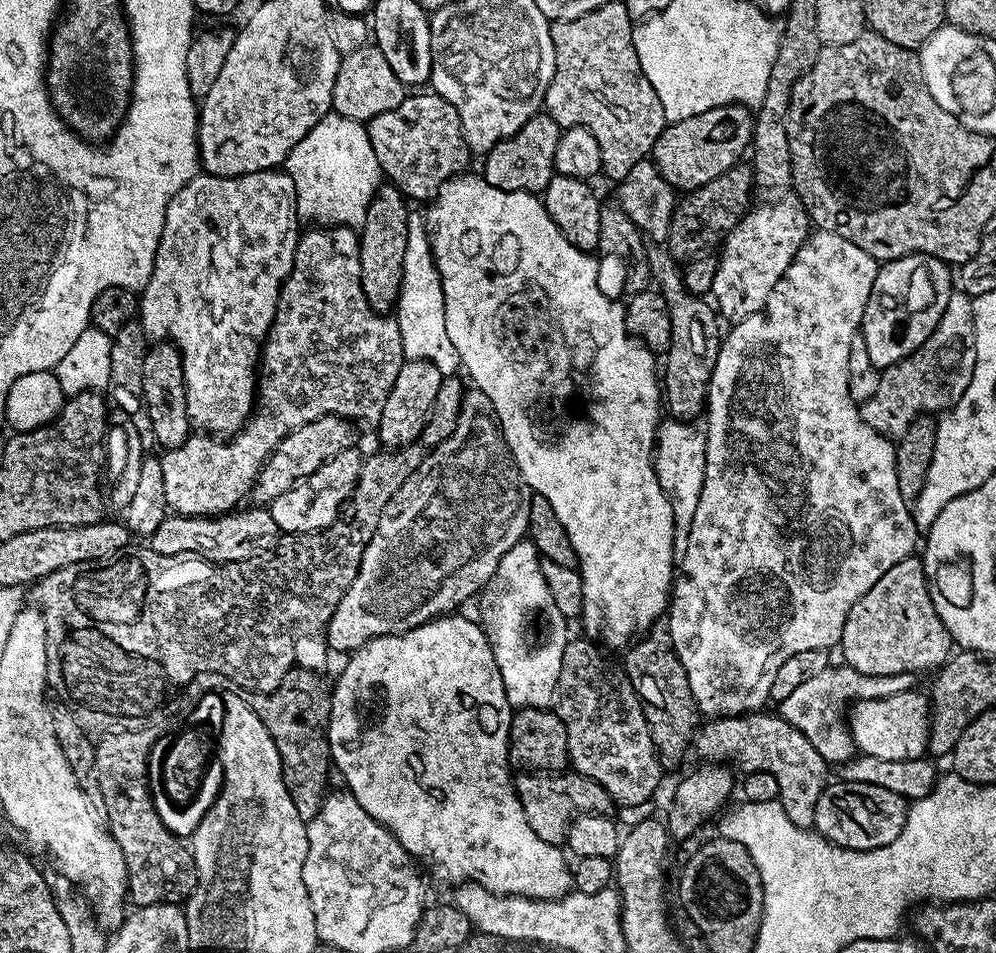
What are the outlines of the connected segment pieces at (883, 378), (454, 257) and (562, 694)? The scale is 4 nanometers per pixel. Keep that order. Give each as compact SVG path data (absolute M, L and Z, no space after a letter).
M959 290L953 291L952 295L948 297L946 302L946 310L942 314L942 318L938 322L938 326L930 334L930 338L926 338L926 342L922 342L922 346L918 346L918 350L914 350L914 354L910 354L902 362L898 362L894 366L883 369L880 374L880 381L878 382L878 391L874 393L874 398L870 398L865 404L859 405L860 417L866 421L873 430L878 434L887 436L889 438L899 438L906 434L906 430L914 421L921 419L925 414L932 414L928 412L943 413L945 410L952 407L958 402L958 398L962 398L962 394L966 390L966 386L970 386L970 378L974 374L974 362L976 361L976 335L974 334L974 314L972 313L973 297L967 296L966 293Z
M457 174L447 180L427 205L428 213L422 216L424 229L430 237L432 258L436 261L436 269L440 275L446 334L450 342L454 342L454 350L458 350L463 371L468 371L471 383L480 388L486 398L490 398L496 412L496 422L512 452L520 477L535 495L550 502L554 514L558 514L558 522L562 522L570 538L582 578L582 610L578 620L579 623L584 623L583 635L597 641L605 640L606 643L623 649L629 641L647 632L667 613L674 583L672 501L662 490L656 468L652 465L656 430L662 419L662 384L658 379L658 360L645 344L628 334L628 328L624 325L625 305L615 304L610 297L604 296L600 289L600 268L595 260L597 257L591 252L583 252L568 241L566 234L562 234L562 230L558 230L558 226L550 218L539 195L498 190L498 186L490 186L490 182L486 182L483 175L468 175Z
M579 639L564 644L562 674L558 674L554 701L554 711L566 726L571 767L600 783L613 802L621 801L628 808L644 804L655 794L662 769L646 726L644 708L623 671L615 672L591 639Z

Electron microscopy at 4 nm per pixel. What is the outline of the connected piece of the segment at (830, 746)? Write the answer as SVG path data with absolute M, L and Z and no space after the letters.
M829 666L822 670L822 674L814 674L814 678L802 682L802 686L798 686L798 690L790 694L790 698L779 701L778 704L779 715L783 716L786 722L790 722L790 726L802 730L802 734L806 734L814 750L818 750L824 761L832 766L846 763L858 752L846 723L846 709L849 705L861 700L881 700L899 692L913 691L914 688L914 676L911 672L893 676L867 676L858 674L858 670L847 666L839 667Z

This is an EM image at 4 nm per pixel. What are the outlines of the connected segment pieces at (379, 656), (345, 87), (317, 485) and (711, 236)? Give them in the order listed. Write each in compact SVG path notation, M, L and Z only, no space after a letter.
M449 614L440 616L437 620L426 622L422 626L418 626L409 632L403 632L397 636L379 636L370 642L366 642L355 652L347 657L348 660L344 664L344 669L340 672L340 677L336 680L336 685L331 685L330 691L332 694L332 709L330 710L330 722L328 723L328 754L331 763L338 771L344 775L347 791L352 793L352 797L358 802L358 806L362 806L362 810L366 810L366 814L370 814L370 818L374 818L380 824L386 826L386 830L390 830L390 834L394 834L394 838L398 838L398 842L402 842L402 846L411 854L413 861L425 864L432 871L432 876L436 880L445 880L448 886L455 886L465 882L481 884L486 890L496 893L498 896L525 896L531 900L560 900L568 895L573 887L573 869L570 864L564 861L565 853L557 846L544 842L530 830L530 825L526 820L526 814L523 813L522 802L519 801L519 796L516 793L516 785L514 783L514 772L511 772L510 761L508 758L508 735L510 734L510 726L512 725L512 713L514 711L511 702L506 698L506 686L502 686L502 674L498 670L498 662L494 658L494 650L492 643L488 640L488 635L484 632L483 627L475 619L467 620L466 617L460 616L464 614Z
M365 46L347 53L340 61L338 78L334 78L334 94L332 95L332 111L351 120L367 122L378 114L386 114L386 110L394 110L404 101L406 86L390 70L390 62L386 62L386 54L375 46Z
M353 446L334 454L334 458L318 466L314 474L310 474L269 504L271 517L274 518L281 533L296 535L302 532L320 532L340 519L342 509L352 497L352 491L358 482L358 474L365 462L365 457L360 456L358 449L359 447Z
M741 162L726 174L714 178L714 181L685 193L671 218L670 234L666 241L671 256L678 262L686 262L709 253L712 247L715 249L723 243L751 207L750 196L754 194L754 187L755 173L751 165Z

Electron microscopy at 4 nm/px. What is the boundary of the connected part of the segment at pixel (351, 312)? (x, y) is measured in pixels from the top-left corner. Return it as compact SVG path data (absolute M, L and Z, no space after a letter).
M312 226L296 241L296 253L294 254L294 266L286 278L286 282L280 291L280 301L276 307L276 317L272 323L272 329L268 332L262 344L262 359L258 364L258 399L254 404L254 411L249 415L245 425L239 432L223 444L223 439L212 434L192 434L188 441L177 448L169 448L160 456L162 462L162 479L166 490L166 502L173 513L182 516L216 516L227 514L237 507L236 504L243 496L249 495L250 489L257 482L257 476L264 463L276 447L292 431L298 430L298 426L306 426L306 422L314 422L323 416L340 416L349 422L360 424L379 425L382 418L382 406L386 406L386 398L390 398L390 390L398 378L398 370L404 365L404 351L402 350L402 334L400 333L400 320L388 314L376 312L370 302L366 302L366 294L362 290L360 281L360 237L351 228L343 226Z

